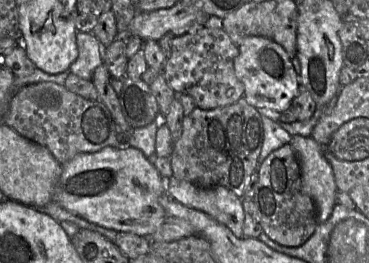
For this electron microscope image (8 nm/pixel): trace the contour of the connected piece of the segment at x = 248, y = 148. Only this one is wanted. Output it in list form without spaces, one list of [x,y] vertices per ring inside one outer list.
[[[244,97],[237,102],[211,110],[196,107],[183,119],[182,134],[173,143],[170,154],[173,176],[201,188],[223,186],[239,198],[243,198],[253,174],[258,169],[258,158],[263,144],[262,118],[258,109],[247,103]]]

